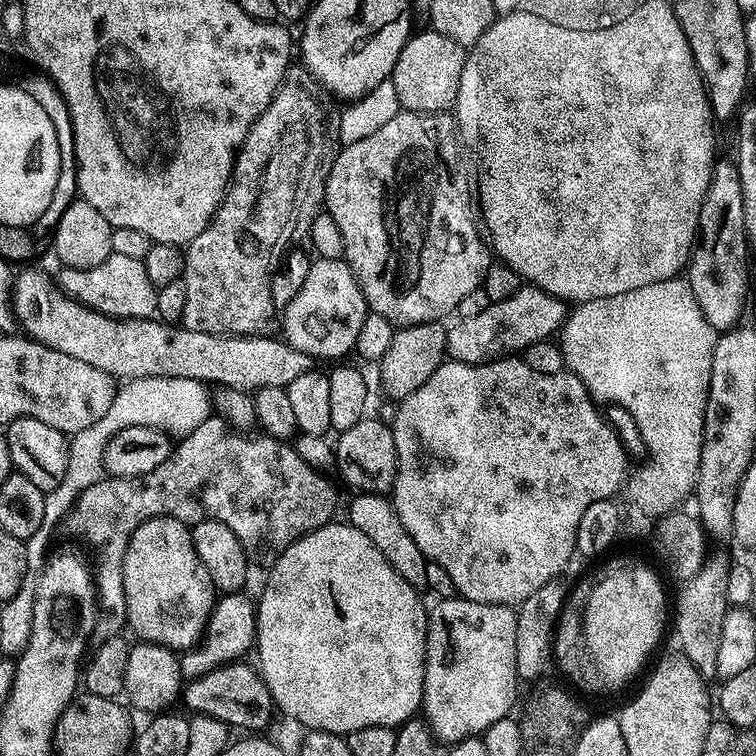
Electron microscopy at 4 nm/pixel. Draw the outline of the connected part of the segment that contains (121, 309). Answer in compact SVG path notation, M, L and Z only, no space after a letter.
M112 254L106 262L93 268L61 267L59 271L58 282L64 291L103 316L114 316L118 320L147 320L156 316L158 288L147 277L143 260Z

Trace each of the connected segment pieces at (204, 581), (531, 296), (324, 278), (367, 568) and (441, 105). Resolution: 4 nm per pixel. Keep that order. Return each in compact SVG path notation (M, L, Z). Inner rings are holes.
M155 516L134 530L124 555L124 597L127 627L132 627L141 641L173 650L191 650L200 643L216 608L218 589L194 550L189 525L172 516Z
M525 283L513 296L497 304L492 303L475 318L457 319L456 325L447 329L446 352L458 364L483 364L490 360L508 358L523 353L534 342L549 339L559 333L565 319L565 301Z
M319 258L312 260L312 265L310 266L310 274L306 274L306 282L302 282L302 290L298 290L298 294L294 294L294 298L289 301L288 304L283 305L282 316L284 312L284 333L282 333L283 339L289 346L295 348L297 352L304 352L310 358L315 358L316 356L320 360L336 360L339 361L341 358L339 356L344 356L347 352L351 353L356 346L356 339L358 338L358 330L362 330L362 322L368 317L369 314L368 304L364 301L364 295L362 290L358 286L358 282L354 278L354 274L350 270L350 266L344 260L322 260Z
M329 522L323 528L314 530L310 534L306 534L302 538L298 538L288 546L288 549L281 554L278 559L271 565L272 573L268 576L268 585L264 588L264 593L258 599L258 607L256 610L256 642L255 651L260 651L260 664L258 663L258 671L264 677L264 685L270 690L273 705L277 709L280 708L292 720L297 720L300 724L305 724L305 729L314 732L334 732L337 734L347 734L354 730L362 730L362 726L386 726L387 728L396 728L413 719L421 711L424 702L424 655L426 654L426 642L428 641L428 613L429 609L424 608L424 604L420 601L421 593L417 589L410 586L410 582L406 582L406 578L402 578L402 574L398 574L398 570L394 570L394 566L390 566L390 562L386 562L386 558L382 558L382 554L378 550L378 546L374 546L374 542L370 542L370 538L366 538L366 534L362 534L362 530L352 527L347 522Z
M425 30L409 35L390 77L398 102L405 112L448 112L456 103L466 50L442 34Z

